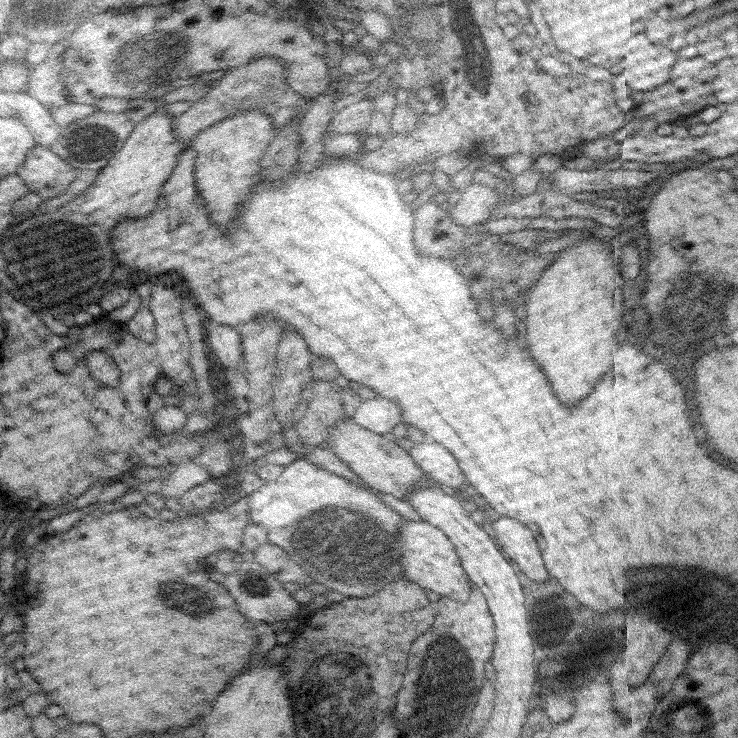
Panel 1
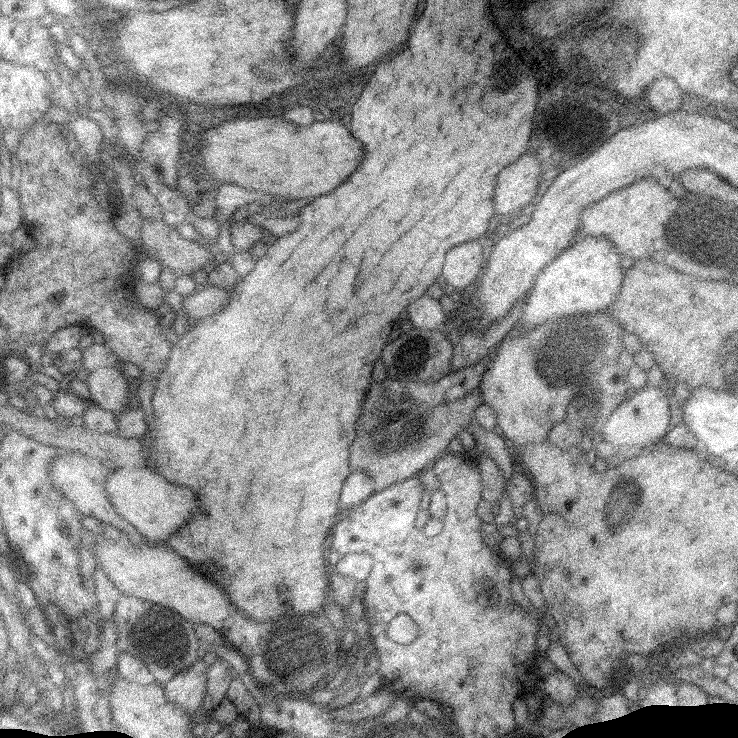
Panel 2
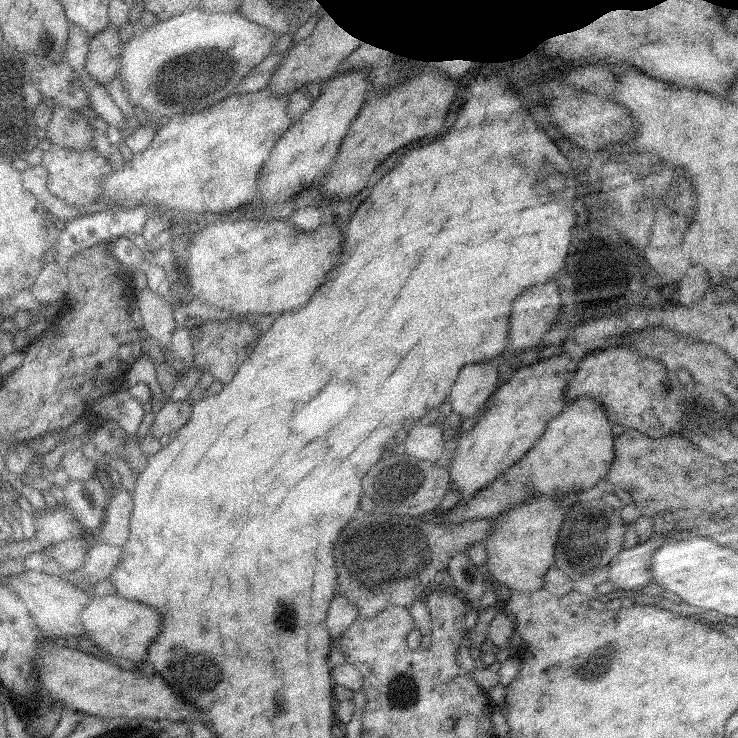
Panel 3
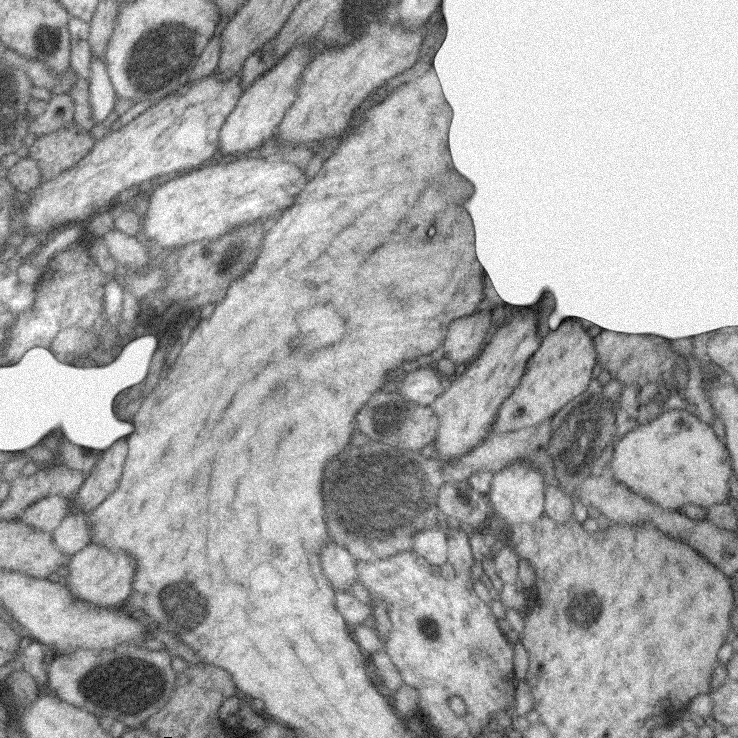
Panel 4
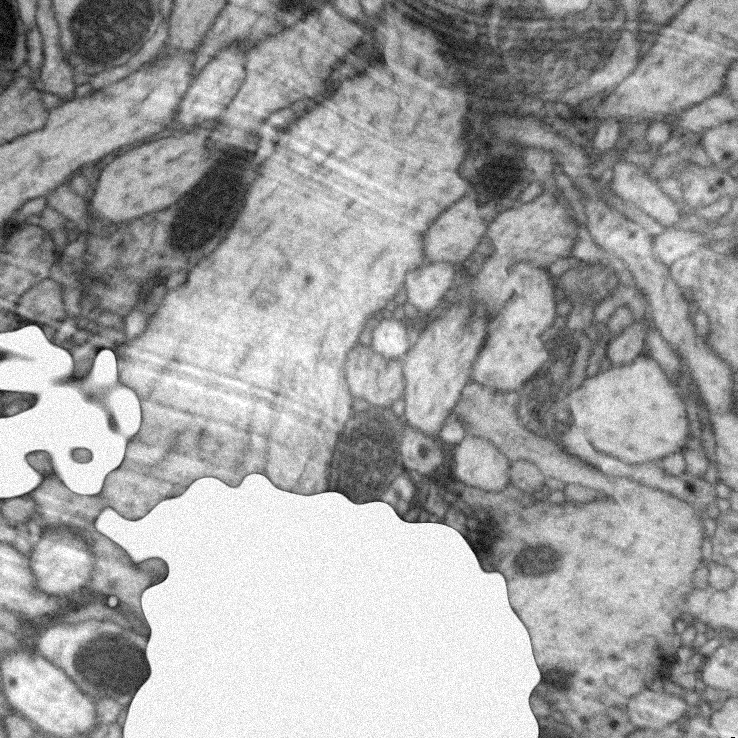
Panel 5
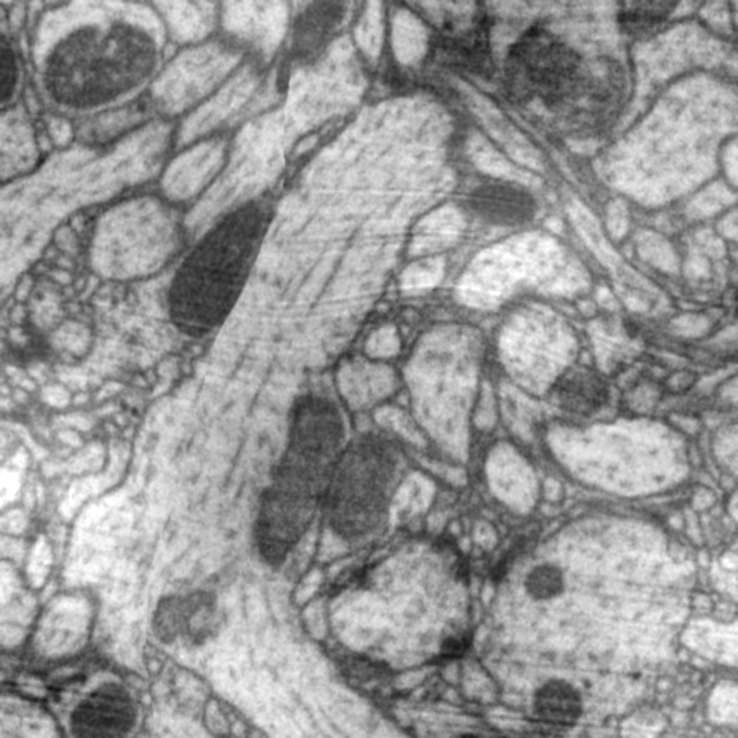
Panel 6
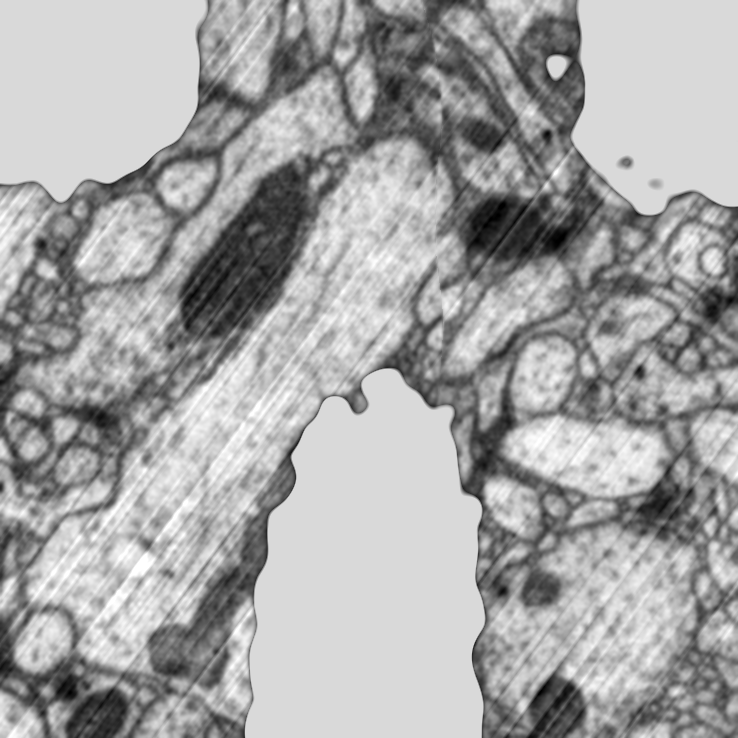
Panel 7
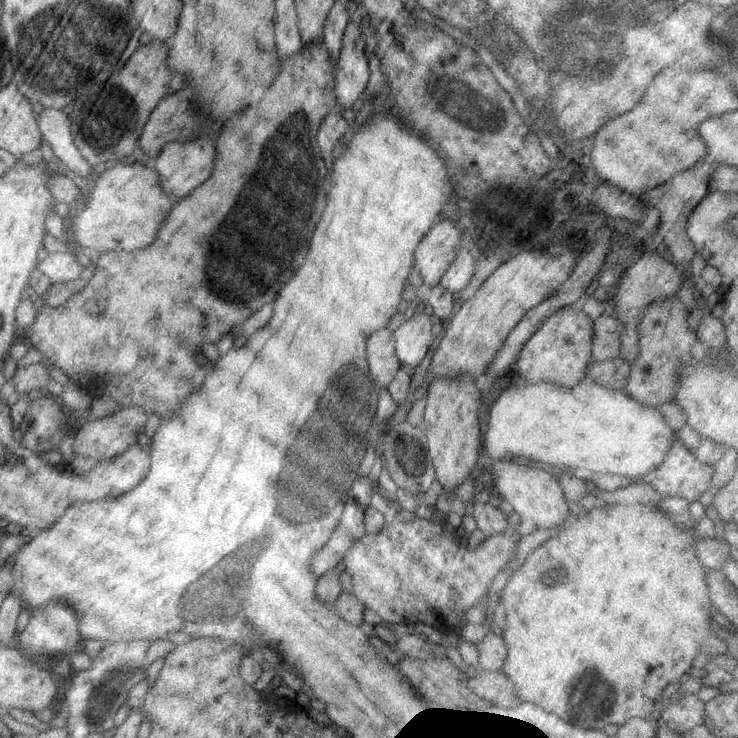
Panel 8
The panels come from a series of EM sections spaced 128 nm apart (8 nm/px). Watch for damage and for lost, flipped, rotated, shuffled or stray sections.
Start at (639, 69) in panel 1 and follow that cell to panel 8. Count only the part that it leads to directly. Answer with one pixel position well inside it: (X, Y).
(8, 121)

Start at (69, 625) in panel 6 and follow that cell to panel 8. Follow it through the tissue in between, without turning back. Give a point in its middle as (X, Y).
(53, 630)

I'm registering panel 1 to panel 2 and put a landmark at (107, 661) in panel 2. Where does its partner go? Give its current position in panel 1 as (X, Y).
(69, 89)

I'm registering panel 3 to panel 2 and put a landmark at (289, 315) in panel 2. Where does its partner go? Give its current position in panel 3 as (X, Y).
(256, 437)

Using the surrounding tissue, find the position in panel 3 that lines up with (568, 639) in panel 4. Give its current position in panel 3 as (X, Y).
(555, 697)

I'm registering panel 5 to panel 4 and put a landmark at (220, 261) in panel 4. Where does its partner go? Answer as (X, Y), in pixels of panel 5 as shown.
(186, 228)

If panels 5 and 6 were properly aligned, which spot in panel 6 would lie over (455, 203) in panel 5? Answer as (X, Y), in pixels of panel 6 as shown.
(451, 197)

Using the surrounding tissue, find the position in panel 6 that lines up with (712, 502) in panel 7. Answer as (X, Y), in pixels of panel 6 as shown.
(703, 504)

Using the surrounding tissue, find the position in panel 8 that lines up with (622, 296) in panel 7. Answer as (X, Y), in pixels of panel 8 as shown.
(646, 266)

